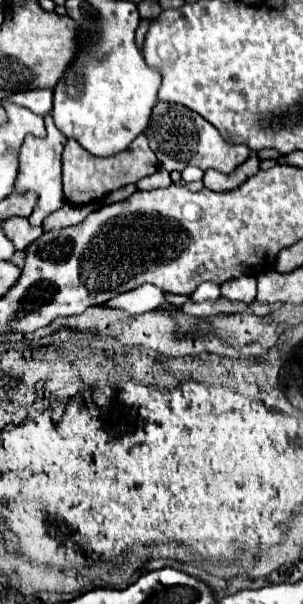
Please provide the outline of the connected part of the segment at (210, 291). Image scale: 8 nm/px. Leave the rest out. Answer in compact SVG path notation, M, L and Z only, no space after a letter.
M202 283L194 293L192 293L192 301L204 301L204 299L218 299L220 297L220 285L216 283Z

